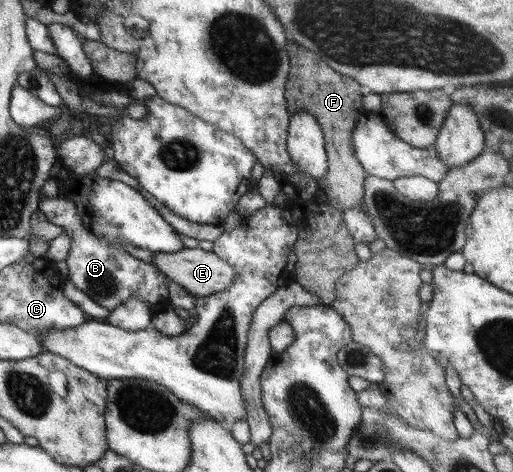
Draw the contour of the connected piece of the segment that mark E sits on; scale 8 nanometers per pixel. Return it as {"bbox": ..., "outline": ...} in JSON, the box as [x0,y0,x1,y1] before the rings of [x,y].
{"bbox":[150,246,237,297],"outline":[[[199,246],[184,247],[176,253],[154,253],[153,262],[150,263],[170,280],[177,282],[186,291],[197,297],[210,296],[220,290],[230,288],[234,282],[237,271],[226,260],[219,258],[213,251],[205,252]]]}

